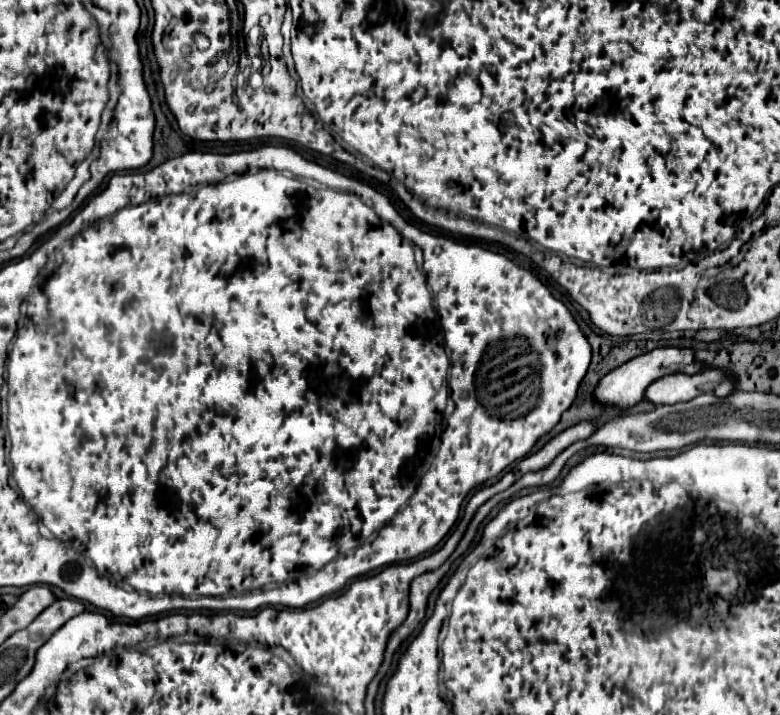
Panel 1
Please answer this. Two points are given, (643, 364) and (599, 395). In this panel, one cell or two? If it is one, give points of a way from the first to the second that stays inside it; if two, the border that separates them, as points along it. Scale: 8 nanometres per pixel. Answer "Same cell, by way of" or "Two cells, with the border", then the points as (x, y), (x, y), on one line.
Same cell, by way of (622, 381)

